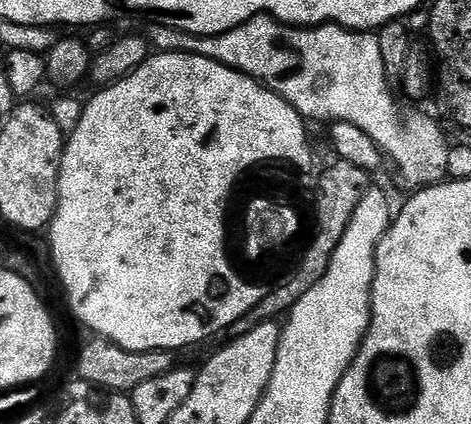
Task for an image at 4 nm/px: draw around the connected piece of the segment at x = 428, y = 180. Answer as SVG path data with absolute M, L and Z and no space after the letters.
M254 16L248 22L228 30L222 36L193 36L158 22L146 30L147 40L158 52L187 52L204 58L212 58L222 65L244 73L259 83L265 84L278 96L284 97L300 113L303 119L322 120L324 124L351 122L364 130L383 155L392 158L401 180L410 190L420 190L431 184L441 183L447 177L450 164L450 146L443 128L430 116L408 112L402 120L400 106L391 90L391 81L384 70L377 35L369 32L352 32L339 24L321 24L319 28L295 28L293 24L281 24L274 16Z

